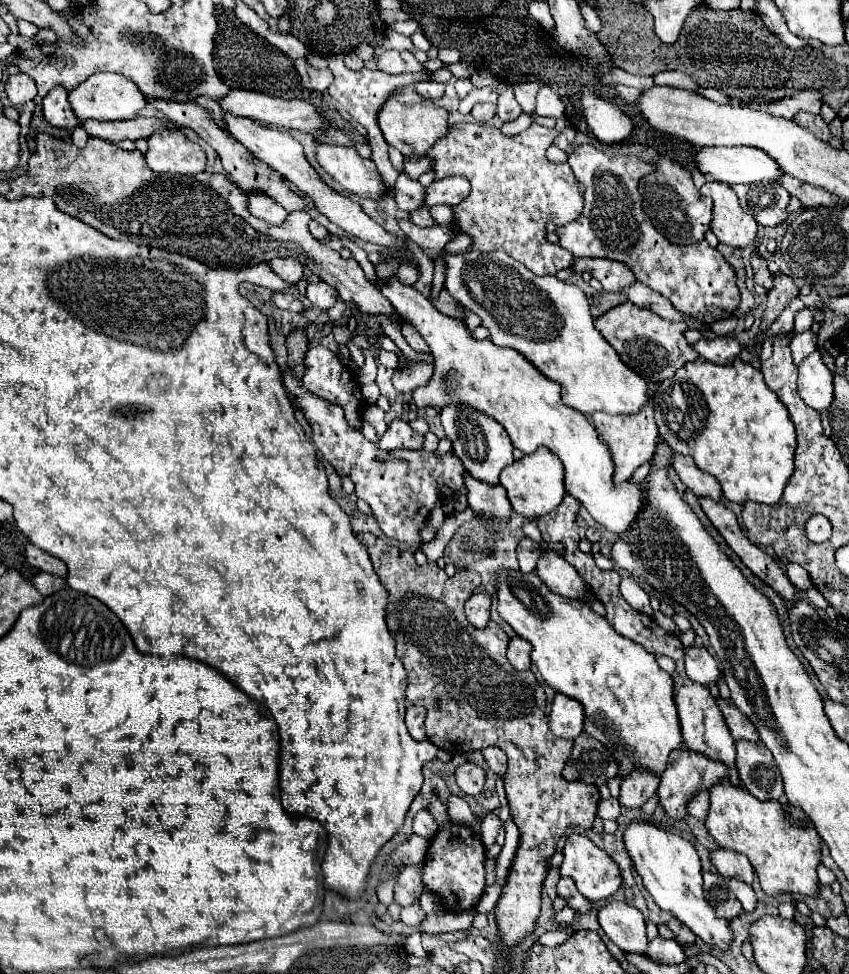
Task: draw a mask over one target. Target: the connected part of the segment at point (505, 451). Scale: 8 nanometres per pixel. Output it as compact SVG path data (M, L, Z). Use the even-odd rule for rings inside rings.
M446 406L440 412L440 418L446 430L446 436L452 440L452 450L462 460L466 472L480 482L498 486L500 484L498 476L502 468L514 462L512 442L508 434L504 434L504 428L494 418L488 418L486 414L476 414L476 410L464 410L464 406Z

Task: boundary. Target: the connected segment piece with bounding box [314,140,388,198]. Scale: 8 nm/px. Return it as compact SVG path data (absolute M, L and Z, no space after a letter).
M314 140L316 160L344 190L366 196L380 198L388 194L380 182L380 174L372 160L362 158L354 146L338 146Z

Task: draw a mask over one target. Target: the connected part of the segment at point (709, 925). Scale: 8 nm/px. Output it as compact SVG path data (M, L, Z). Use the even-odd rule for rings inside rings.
M638 820L624 830L624 846L646 890L662 910L674 914L682 924L686 924L696 936L700 936L710 946L726 948L730 944L732 934L728 928L728 920L716 918L712 906L708 906L708 902L704 900L700 858L696 848L686 838L666 828L660 828L648 820Z

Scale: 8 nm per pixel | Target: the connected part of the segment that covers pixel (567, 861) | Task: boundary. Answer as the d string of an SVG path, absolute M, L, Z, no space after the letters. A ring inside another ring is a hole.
M572 834L572 836L568 836L562 854L564 854L564 860L562 860L560 876L562 878L574 878L578 892L584 898L588 898L590 902L608 898L608 896L616 894L616 890L620 888L622 876L620 876L618 864L604 850L600 850L598 846L594 846L594 842L588 836L584 836L584 834Z

